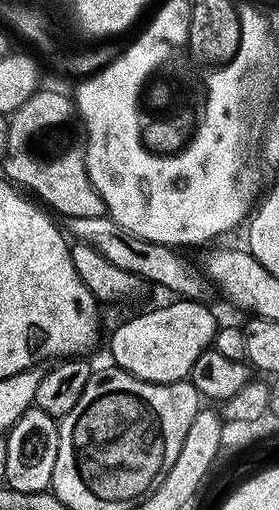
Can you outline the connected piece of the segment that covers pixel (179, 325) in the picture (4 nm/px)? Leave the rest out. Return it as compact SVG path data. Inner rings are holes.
M176 298L175 303L135 315L111 335L114 366L150 383L177 383L191 374L194 362L215 342L215 315L203 301Z

